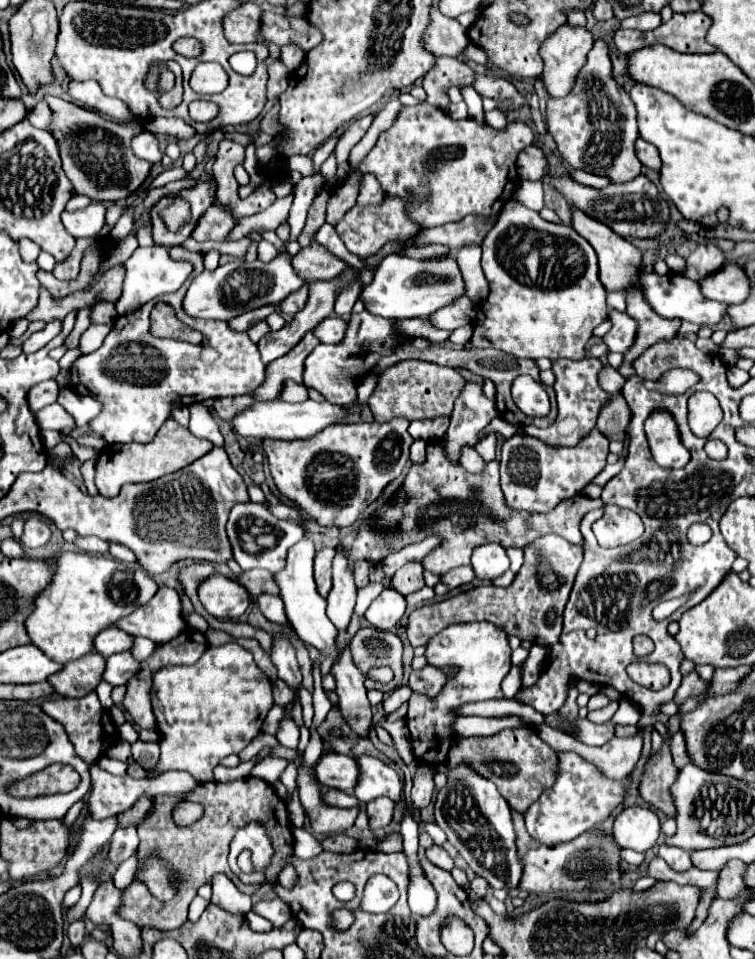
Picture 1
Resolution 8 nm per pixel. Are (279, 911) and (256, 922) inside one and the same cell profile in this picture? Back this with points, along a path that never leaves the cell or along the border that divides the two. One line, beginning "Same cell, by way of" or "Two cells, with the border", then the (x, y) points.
Two cells, with the border (252, 911), (255, 912), (255, 914), (258, 914), (259, 916), (268, 919), (268, 921), (271, 921), (274, 928)

